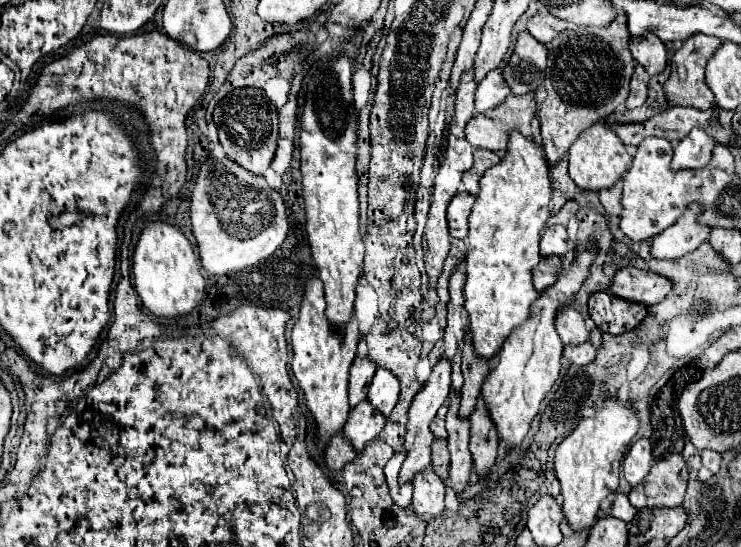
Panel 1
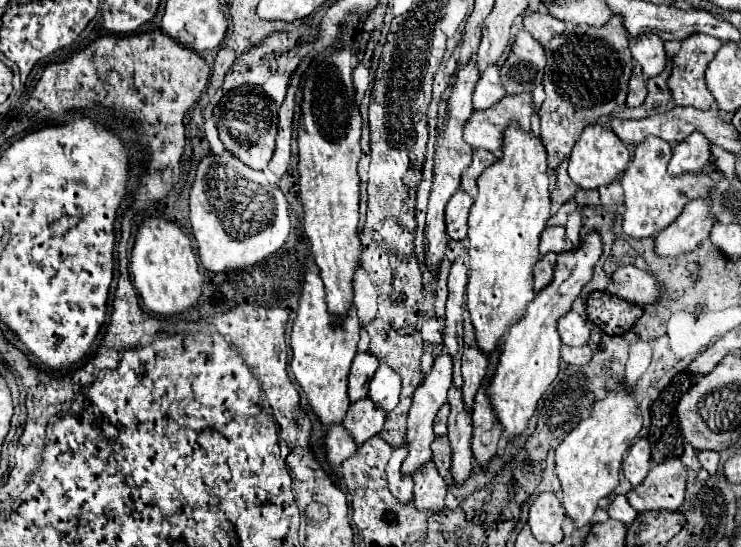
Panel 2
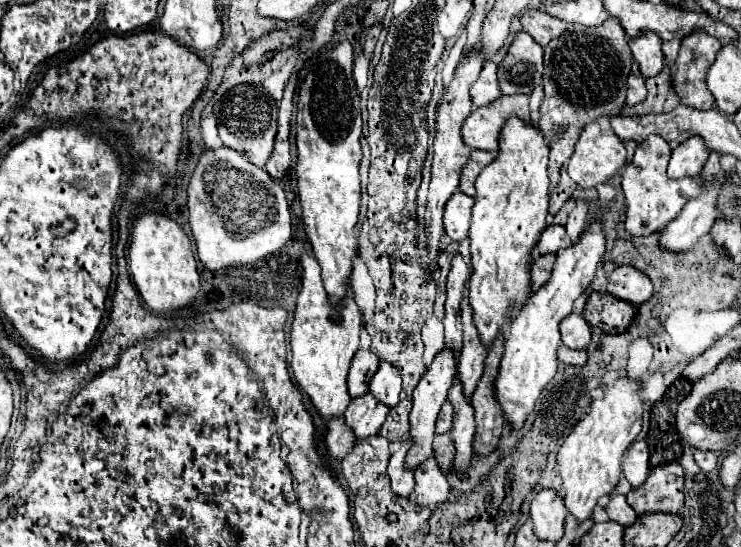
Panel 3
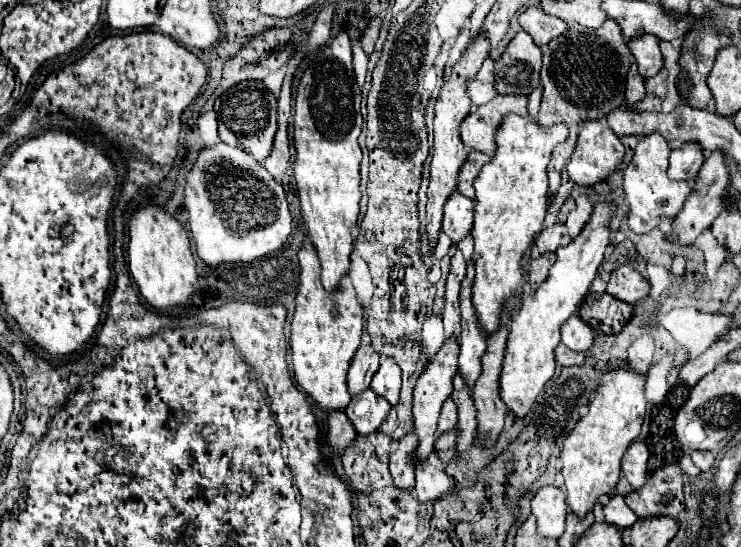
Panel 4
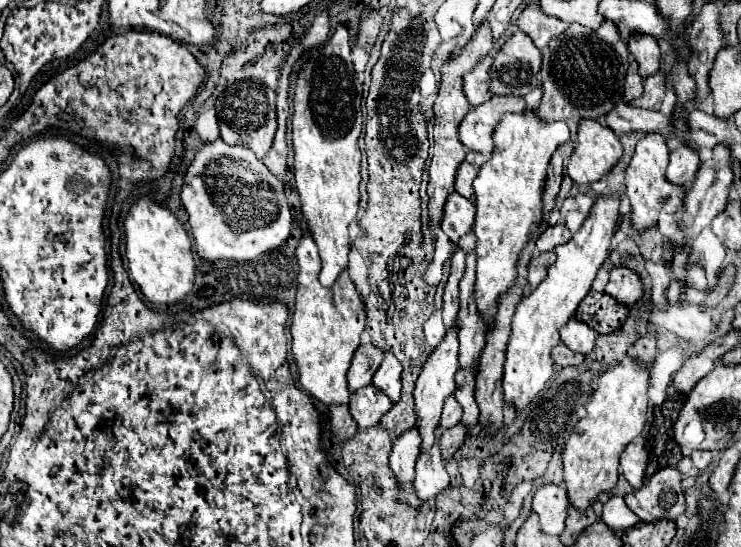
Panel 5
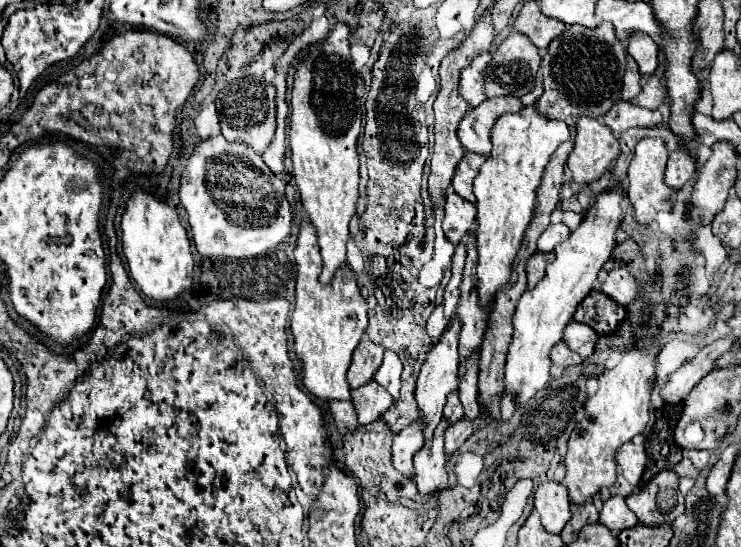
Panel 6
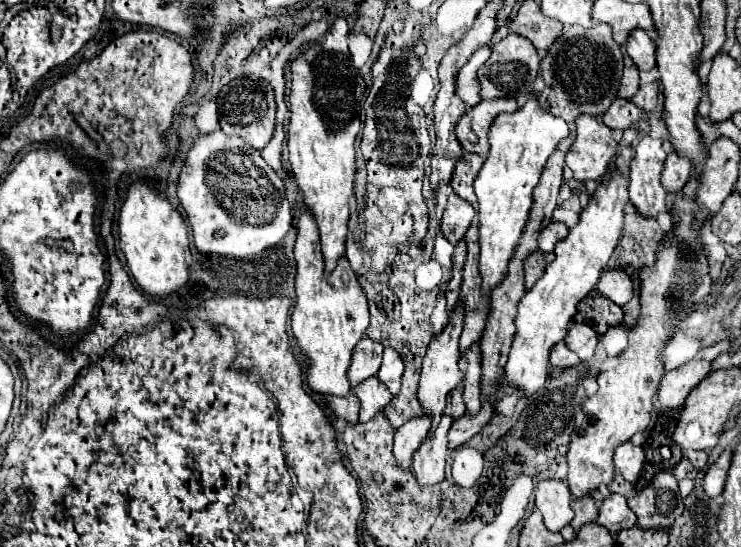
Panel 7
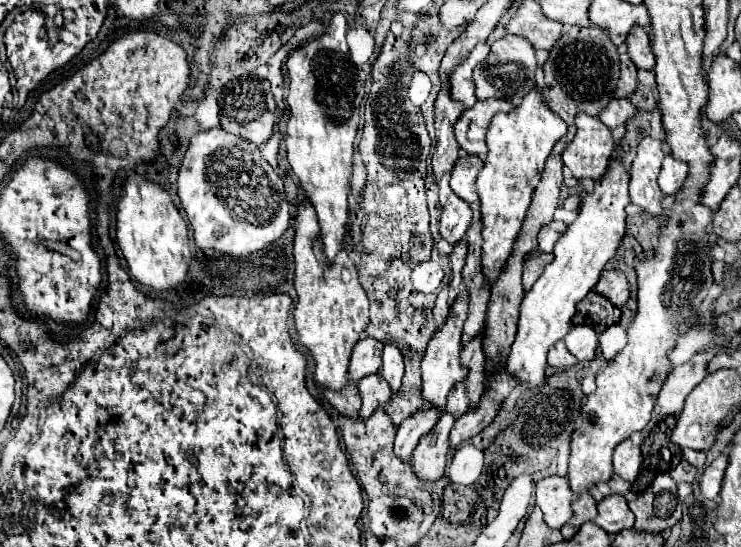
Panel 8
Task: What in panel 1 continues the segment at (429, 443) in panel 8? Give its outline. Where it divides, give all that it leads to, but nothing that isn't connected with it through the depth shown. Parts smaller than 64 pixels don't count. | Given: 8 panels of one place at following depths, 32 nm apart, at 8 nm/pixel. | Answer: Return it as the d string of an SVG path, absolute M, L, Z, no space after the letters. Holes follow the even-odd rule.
M432 466L424 468L424 472L418 472L412 480L414 484L414 498L412 508L416 514L428 514L428 516L440 516L444 510L444 482L436 478L436 472L432 472Z

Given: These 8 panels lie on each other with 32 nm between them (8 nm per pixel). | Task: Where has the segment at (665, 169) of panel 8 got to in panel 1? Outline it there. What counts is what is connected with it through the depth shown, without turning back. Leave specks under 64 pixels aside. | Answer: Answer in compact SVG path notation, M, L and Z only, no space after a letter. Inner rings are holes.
M694 128L684 140L680 140L674 148L674 158L672 158L672 168L682 170L700 170L704 166L708 166L710 158L712 158L712 148L716 144L712 142L712 138L702 130L702 128Z

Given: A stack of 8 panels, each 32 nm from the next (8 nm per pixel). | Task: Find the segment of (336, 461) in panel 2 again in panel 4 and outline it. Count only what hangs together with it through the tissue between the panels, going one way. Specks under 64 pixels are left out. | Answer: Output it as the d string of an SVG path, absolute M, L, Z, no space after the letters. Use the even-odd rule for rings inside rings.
M330 412L328 418L328 440L334 452L342 454L348 444L356 438L356 430L352 428L352 422L348 420L346 412Z

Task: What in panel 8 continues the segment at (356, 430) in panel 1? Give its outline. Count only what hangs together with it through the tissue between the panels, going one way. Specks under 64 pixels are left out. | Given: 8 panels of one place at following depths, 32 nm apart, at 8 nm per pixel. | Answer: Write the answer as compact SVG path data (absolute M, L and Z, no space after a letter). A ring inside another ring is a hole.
M380 370L372 376L364 376L364 380L360 380L358 386L360 386L360 396L362 396L362 408L358 412L360 418L372 416L372 412L384 406L392 396L392 390L388 388L388 382L380 376Z

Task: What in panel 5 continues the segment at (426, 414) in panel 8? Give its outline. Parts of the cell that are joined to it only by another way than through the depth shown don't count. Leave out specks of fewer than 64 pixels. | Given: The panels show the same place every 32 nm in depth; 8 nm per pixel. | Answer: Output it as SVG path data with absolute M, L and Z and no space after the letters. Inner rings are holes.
M410 428L408 432L402 432L392 446L390 454L390 468L398 476L398 482L414 482L414 462L416 454L420 452L420 432L418 428Z

